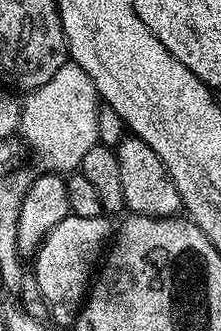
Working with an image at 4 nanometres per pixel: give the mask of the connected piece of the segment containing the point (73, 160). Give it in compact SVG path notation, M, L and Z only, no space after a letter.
M68 59L41 87L30 90L22 98L19 107L18 136L25 142L31 153L35 152L42 168L49 173L66 175L78 170L83 164L89 147L100 144L99 109L101 98L96 93L89 75L81 67Z

